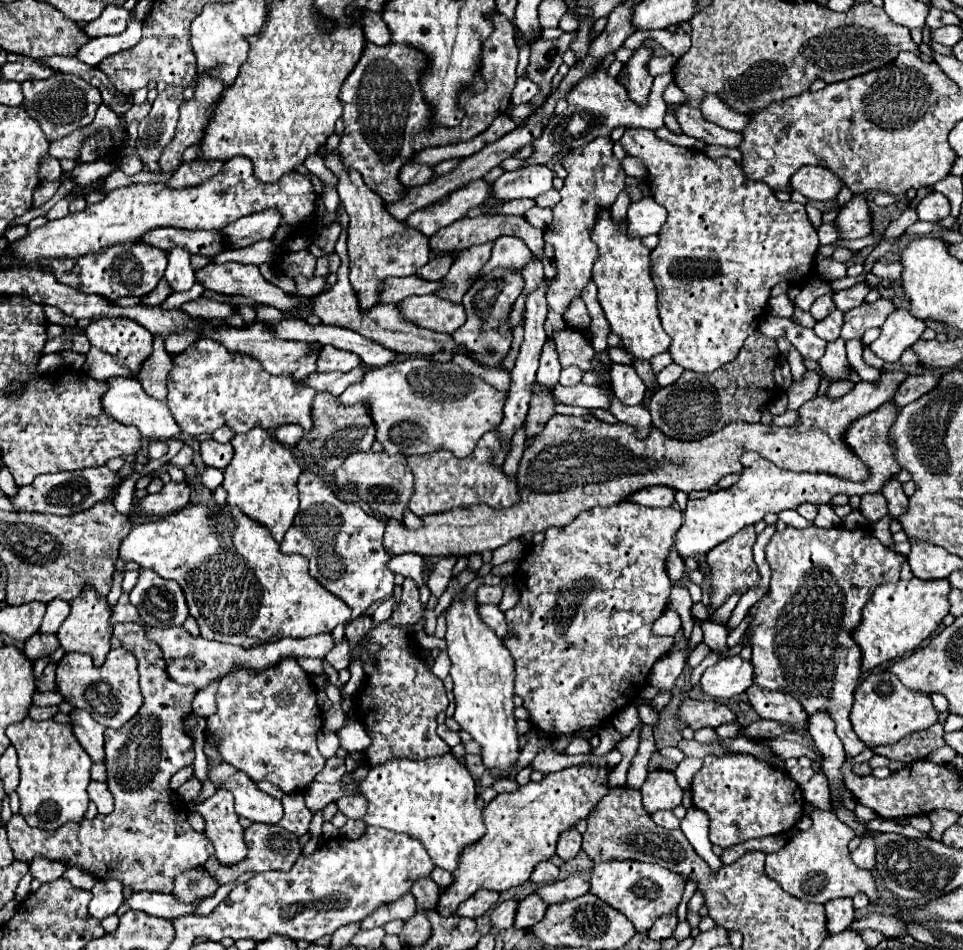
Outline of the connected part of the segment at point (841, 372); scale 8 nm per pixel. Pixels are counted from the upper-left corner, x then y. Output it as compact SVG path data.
M832 340L832 344L826 346L826 354L820 358L820 366L826 372L826 376L834 382L840 378L848 378L852 382L860 382L860 376L850 372L848 368L848 360L846 360L846 348L844 348L844 340Z

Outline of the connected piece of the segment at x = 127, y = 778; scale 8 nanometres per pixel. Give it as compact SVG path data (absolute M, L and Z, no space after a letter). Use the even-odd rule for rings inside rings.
M136 622L116 624L114 636L122 642L122 646L132 652L138 660L138 674L140 674L140 688L144 696L144 704L140 712L124 724L120 730L106 730L104 732L104 750L106 750L106 770L108 770L108 788L114 796L114 810L110 814L98 814L92 820L84 820L82 824L64 824L64 828L58 828L56 832L42 832L42 828L30 828L22 814L12 814L12 818L6 822L8 842L14 852L16 860L32 862L34 856L44 856L48 860L64 860L66 866L76 866L98 880L120 880L126 886L132 888L132 892L164 892L170 894L174 888L174 878L180 872L188 872L200 864L204 864L210 856L214 856L214 846L206 838L206 834L192 830L192 826L186 822L188 810L184 810L184 802L180 802L178 794L170 790L170 778L180 768L194 762L194 748L192 740L188 738L182 718L192 712L190 704L196 694L194 688L180 686L172 682L166 674L166 664L162 658L160 648L150 642L144 636L144 628Z

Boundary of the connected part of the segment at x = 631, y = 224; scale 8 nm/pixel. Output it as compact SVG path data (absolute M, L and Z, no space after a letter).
M642 198L638 202L632 202L628 208L626 236L644 238L648 234L656 234L658 228L666 220L666 212L664 212L664 208L658 208L658 216L656 216L654 210L656 210L656 204L652 198Z

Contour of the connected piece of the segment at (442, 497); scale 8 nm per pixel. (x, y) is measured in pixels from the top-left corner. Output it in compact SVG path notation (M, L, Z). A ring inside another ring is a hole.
M500 430L486 432L482 440L476 444L474 452L460 460L452 456L448 450L432 452L428 456L408 456L406 462L412 468L414 474L414 494L410 500L410 510L416 516L424 514L440 514L448 512L456 506L468 506L468 504L488 504L492 508L510 508L520 502L518 482L516 478L508 476L502 468L496 468L492 464L492 458L502 452L502 440Z

